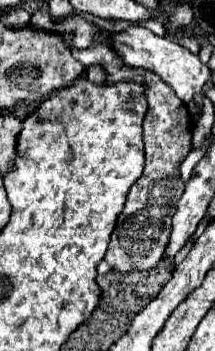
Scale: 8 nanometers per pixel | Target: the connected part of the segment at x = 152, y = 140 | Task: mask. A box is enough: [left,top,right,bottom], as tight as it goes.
[72,40,192,276]

